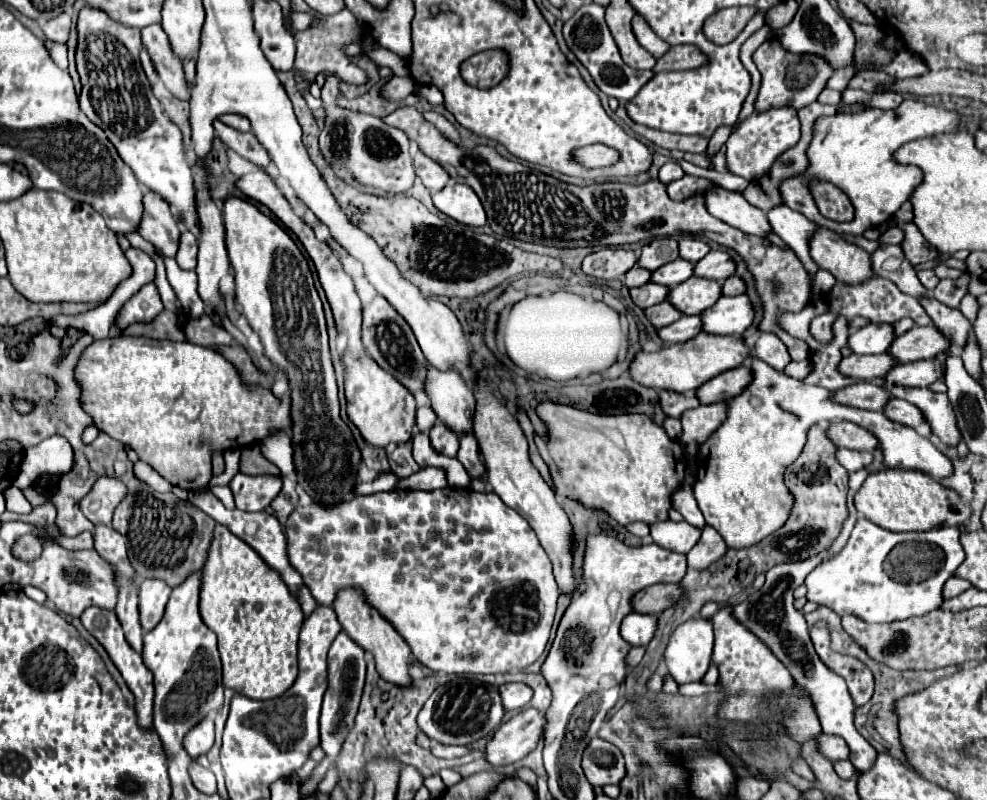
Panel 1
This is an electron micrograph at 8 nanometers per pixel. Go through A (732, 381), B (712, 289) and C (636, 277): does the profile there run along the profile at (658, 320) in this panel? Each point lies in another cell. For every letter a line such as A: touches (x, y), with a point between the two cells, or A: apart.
A: apart
B: touches (674, 307)
C: apart

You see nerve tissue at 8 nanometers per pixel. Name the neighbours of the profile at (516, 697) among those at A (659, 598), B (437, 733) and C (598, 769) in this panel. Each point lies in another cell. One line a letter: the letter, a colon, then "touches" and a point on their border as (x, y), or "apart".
A: apart
B: touches (501, 700)
C: apart

